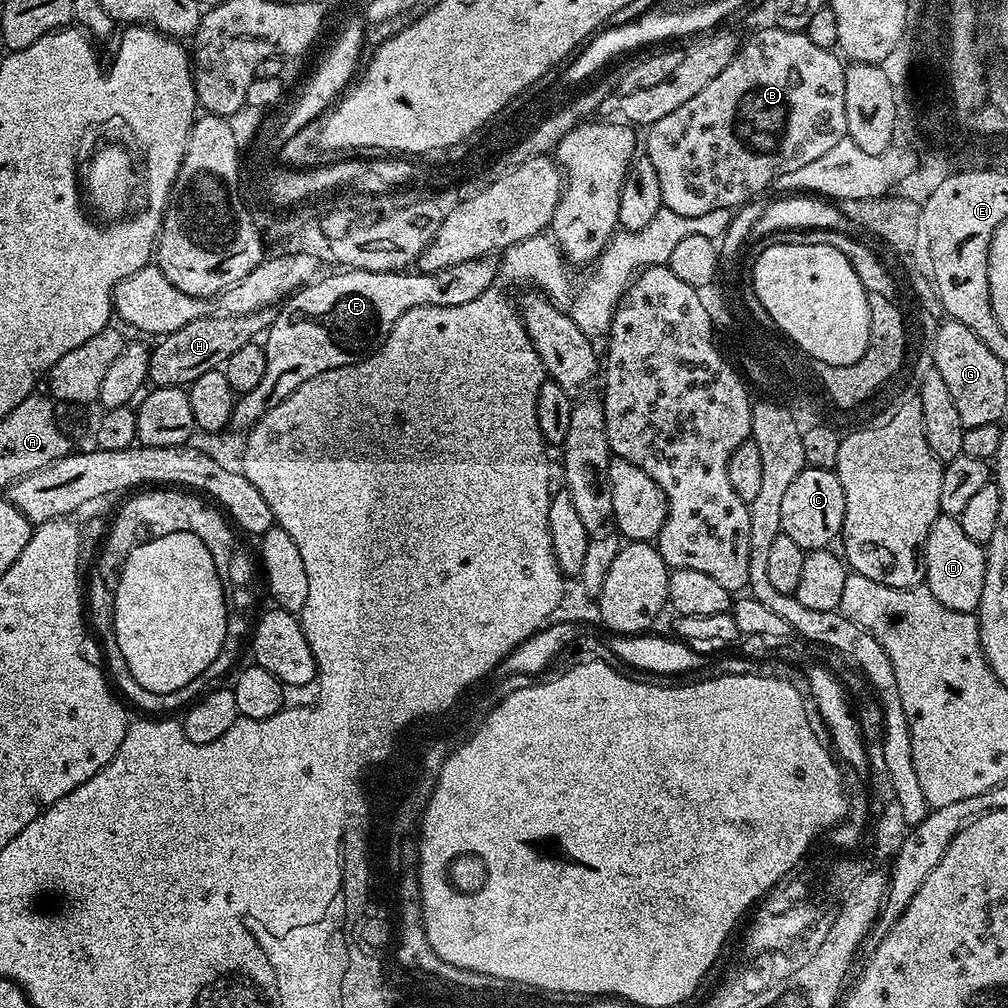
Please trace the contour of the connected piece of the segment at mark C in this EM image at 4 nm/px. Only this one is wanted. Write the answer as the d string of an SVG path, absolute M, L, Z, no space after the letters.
M805 467L794 482L790 482L786 495L782 498L783 535L794 538L798 546L805 550L828 548L831 540L844 531L844 515L846 514L846 498L842 494L842 486L838 482L835 471L827 468Z

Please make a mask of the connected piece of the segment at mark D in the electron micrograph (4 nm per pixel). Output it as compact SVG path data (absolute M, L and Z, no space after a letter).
M939 515L930 526L930 534L922 549L924 584L950 610L975 613L982 602L982 586L986 582L988 558L985 549L962 530L955 516Z

